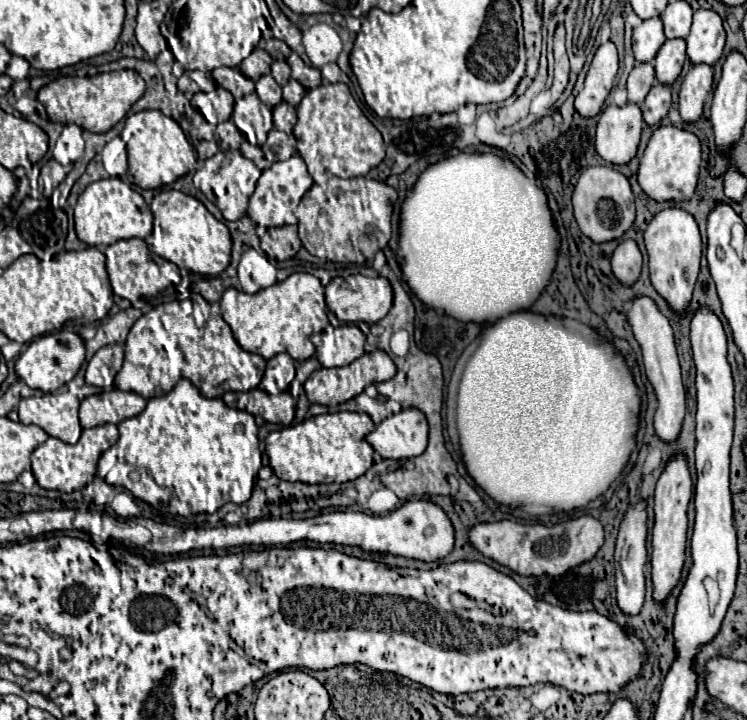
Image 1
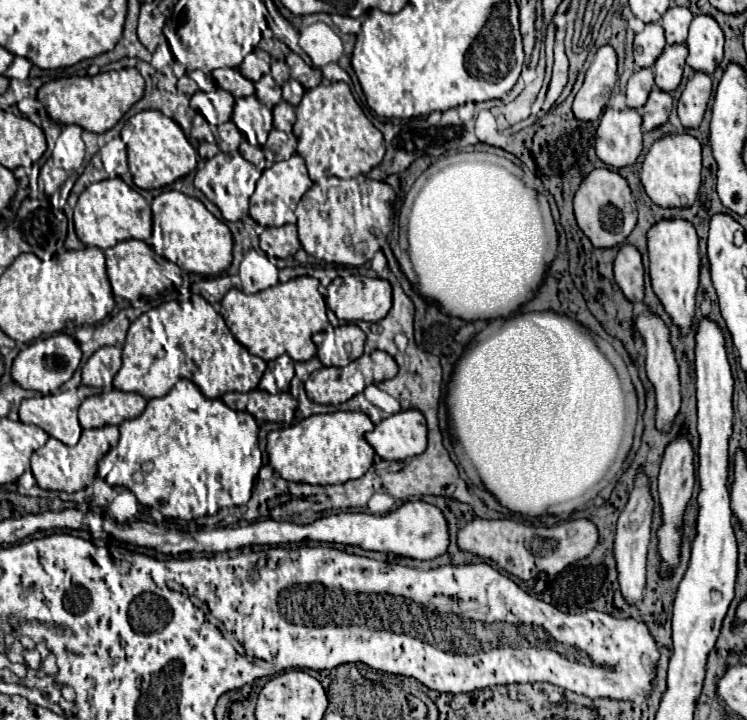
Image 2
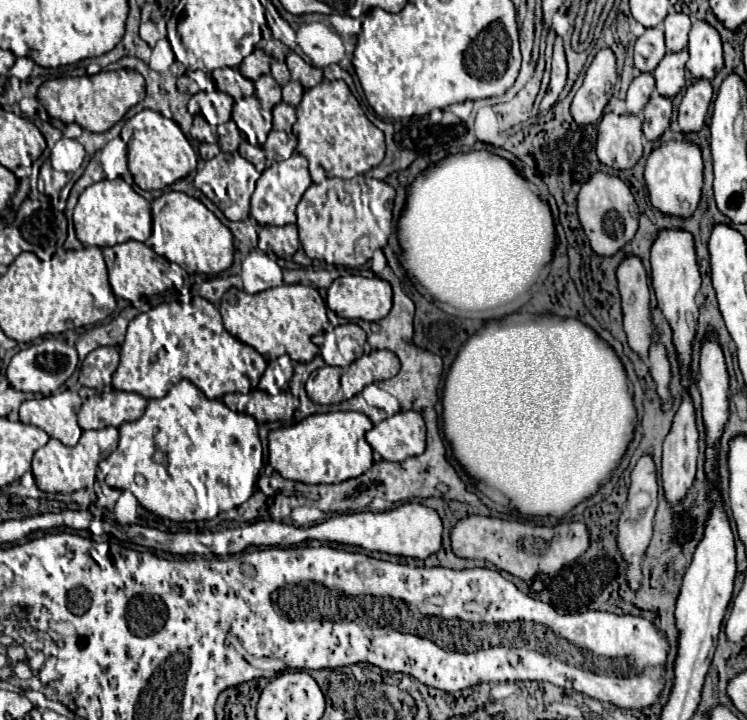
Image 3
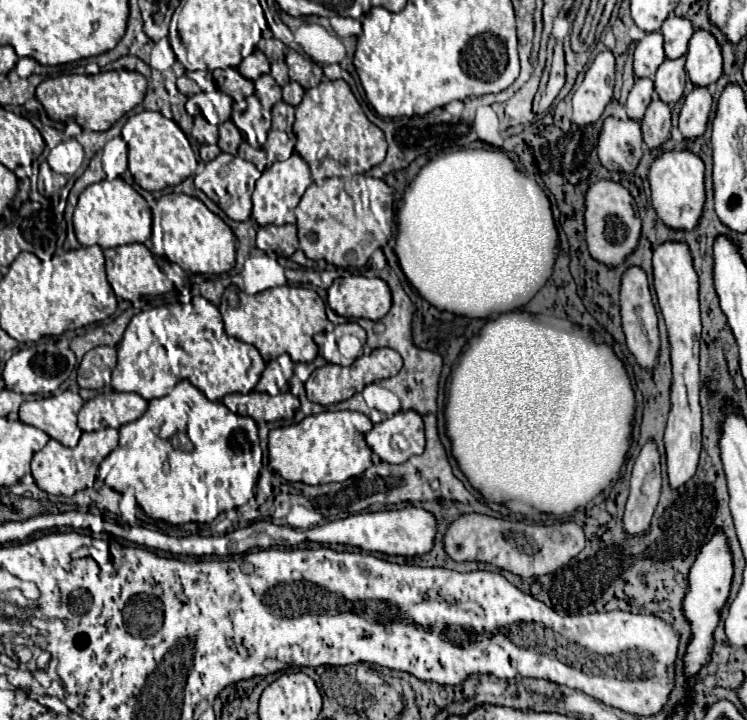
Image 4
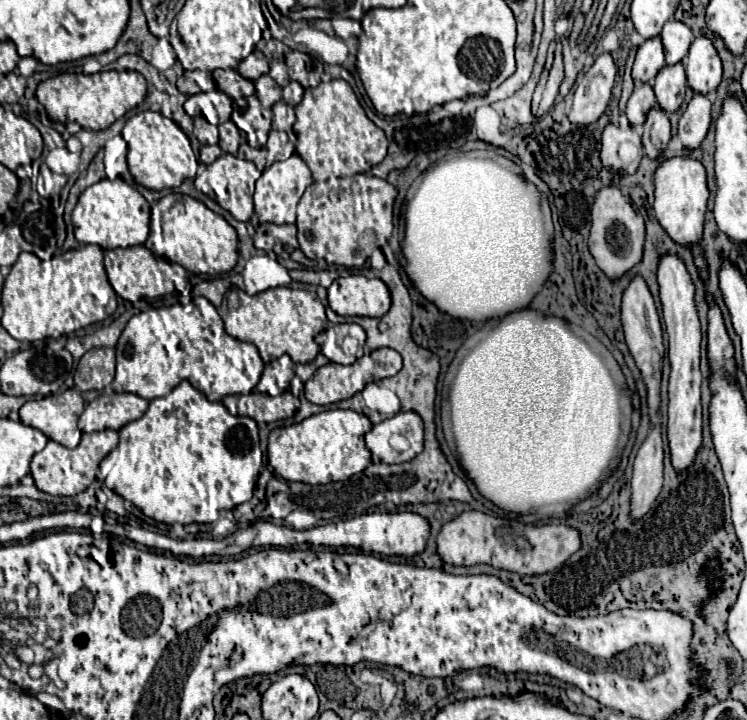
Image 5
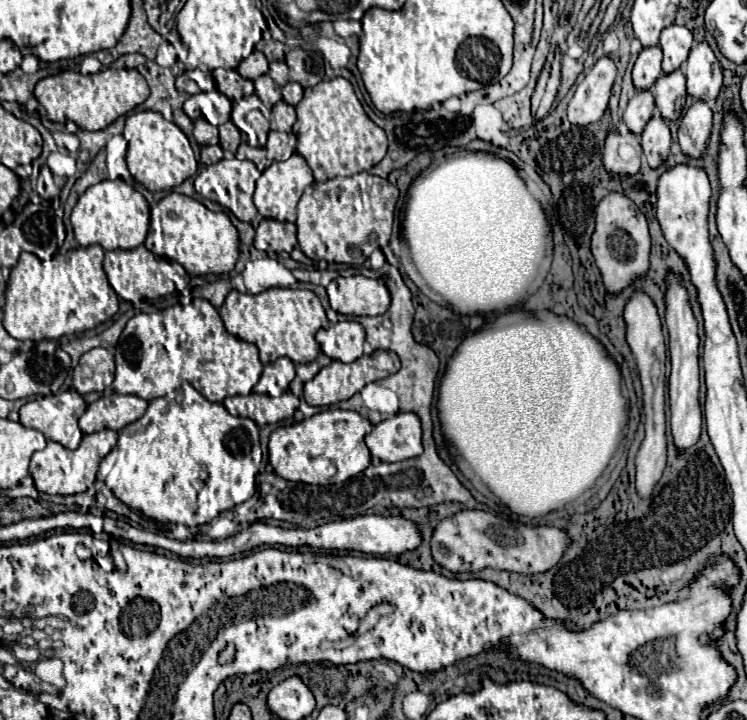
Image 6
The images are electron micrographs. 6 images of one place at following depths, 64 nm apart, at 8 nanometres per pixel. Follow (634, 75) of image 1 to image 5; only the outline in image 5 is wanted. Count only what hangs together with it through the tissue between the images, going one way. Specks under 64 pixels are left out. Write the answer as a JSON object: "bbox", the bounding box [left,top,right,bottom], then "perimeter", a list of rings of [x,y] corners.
{"bbox":[626,84,656,128],"perimeter":[[[636,84],[634,94],[630,96],[628,104],[626,104],[626,118],[630,122],[630,126],[640,128],[648,116],[648,112],[656,106],[656,96],[650,84]]]}

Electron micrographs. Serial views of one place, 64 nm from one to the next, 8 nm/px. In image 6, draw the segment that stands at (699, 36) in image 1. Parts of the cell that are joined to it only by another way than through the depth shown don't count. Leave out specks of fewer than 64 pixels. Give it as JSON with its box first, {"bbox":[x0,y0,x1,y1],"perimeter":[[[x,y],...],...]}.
{"bbox":[682,42,722,100],"perimeter":[[[706,42],[692,46],[682,72],[686,76],[686,92],[692,98],[716,100],[722,88],[722,68]]]}

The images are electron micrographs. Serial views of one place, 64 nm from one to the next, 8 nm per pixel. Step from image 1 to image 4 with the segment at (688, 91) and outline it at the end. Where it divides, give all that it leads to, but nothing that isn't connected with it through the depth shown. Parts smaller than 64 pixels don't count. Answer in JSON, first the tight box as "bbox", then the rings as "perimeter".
{"bbox":[680,88,712,140],"perimeter":[[[694,88],[682,106],[680,112],[680,134],[684,140],[696,140],[704,134],[708,126],[708,116],[712,110],[712,96],[708,88]]]}

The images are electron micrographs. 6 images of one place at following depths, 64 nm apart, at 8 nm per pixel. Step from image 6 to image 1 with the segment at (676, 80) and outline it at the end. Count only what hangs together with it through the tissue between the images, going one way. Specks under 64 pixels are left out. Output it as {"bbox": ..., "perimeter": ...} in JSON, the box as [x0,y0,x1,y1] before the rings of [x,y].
{"bbox":[654,40,686,86],"perimeter":[[[666,40],[654,58],[656,80],[664,86],[672,86],[674,80],[682,72],[684,60],[686,60],[686,42],[684,40]]]}

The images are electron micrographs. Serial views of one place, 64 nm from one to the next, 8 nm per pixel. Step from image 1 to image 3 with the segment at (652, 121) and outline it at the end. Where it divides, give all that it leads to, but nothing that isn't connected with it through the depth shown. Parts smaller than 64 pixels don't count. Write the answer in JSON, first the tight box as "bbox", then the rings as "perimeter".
{"bbox":[642,92,672,142],"perimeter":[[[654,92],[648,106],[642,112],[642,132],[644,132],[644,136],[650,142],[658,140],[668,130],[670,116],[672,116],[670,98],[664,98],[658,92]]]}

